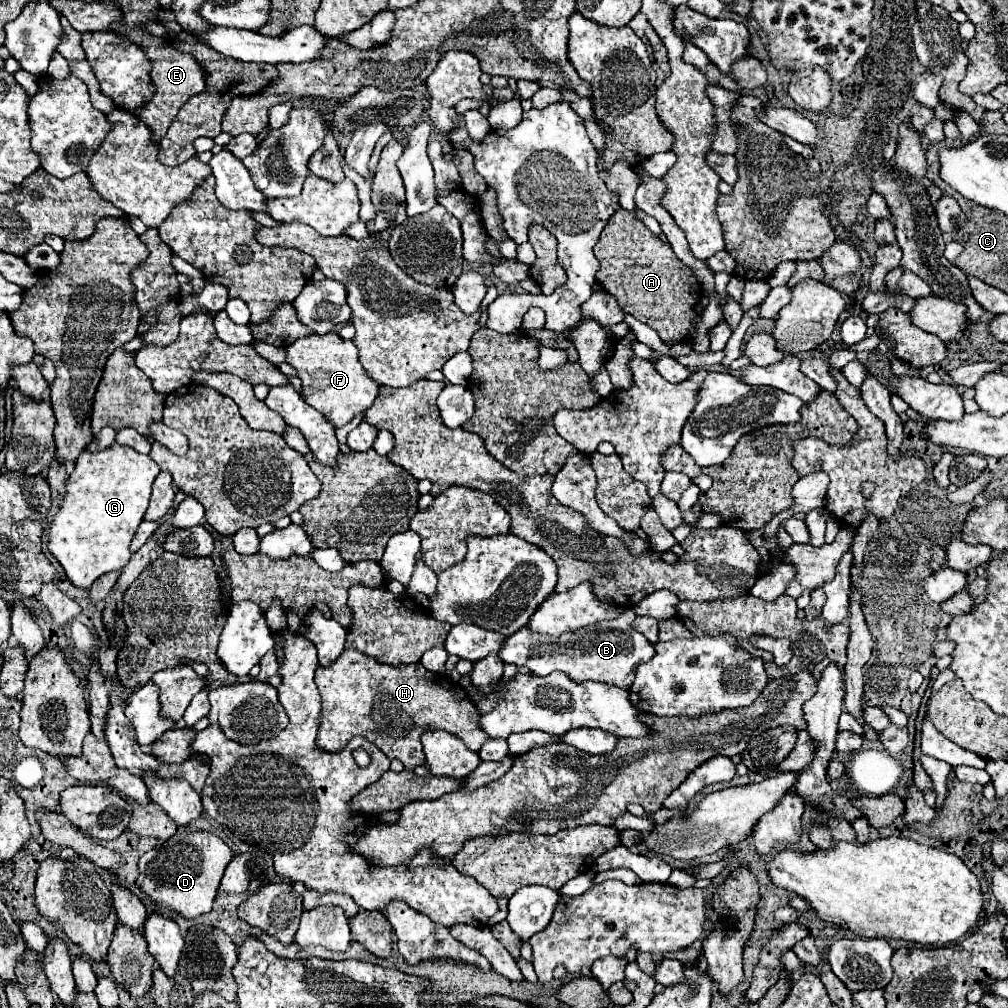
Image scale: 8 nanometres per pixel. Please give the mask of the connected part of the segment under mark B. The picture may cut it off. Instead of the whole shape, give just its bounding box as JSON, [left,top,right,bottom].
[498,611,656,689]

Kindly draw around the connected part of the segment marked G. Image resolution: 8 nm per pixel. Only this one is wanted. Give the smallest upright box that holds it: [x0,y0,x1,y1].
[48,443,160,589]

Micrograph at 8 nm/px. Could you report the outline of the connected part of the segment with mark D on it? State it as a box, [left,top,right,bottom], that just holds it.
[136,831,232,919]

